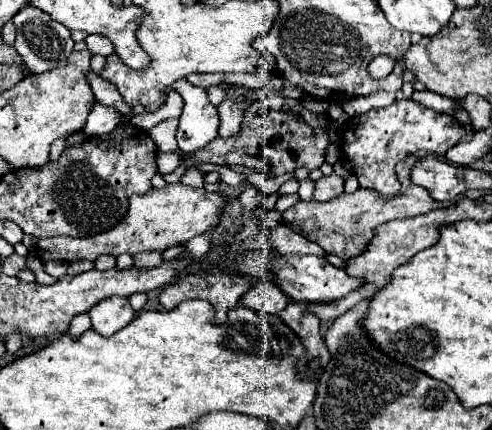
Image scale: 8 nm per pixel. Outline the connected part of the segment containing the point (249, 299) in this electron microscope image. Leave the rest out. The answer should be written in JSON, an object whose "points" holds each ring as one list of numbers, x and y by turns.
{"points":[[259,281,255,287,251,287,243,295,241,303,249,309,255,309,255,311,279,313,287,307,289,297,273,281]]}

